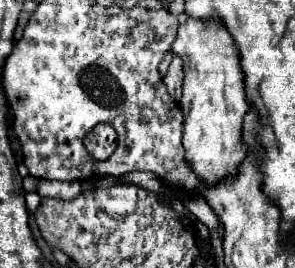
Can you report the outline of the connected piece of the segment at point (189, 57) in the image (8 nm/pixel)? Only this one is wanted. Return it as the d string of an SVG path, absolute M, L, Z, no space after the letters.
M218 17L194 19L178 27L172 53L180 55L184 61L184 95L180 107L186 117L182 145L186 149L186 159L192 169L202 175L210 185L216 185L228 173L236 173L238 165L246 157L246 147L242 145L242 117L248 111L244 71L240 65L240 53L232 35Z

